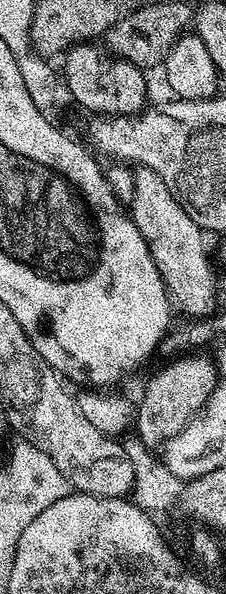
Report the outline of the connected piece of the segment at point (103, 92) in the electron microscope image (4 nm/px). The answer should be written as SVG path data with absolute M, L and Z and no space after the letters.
M83 42L67 48L60 64L60 76L64 81L65 91L90 114L104 116L134 116L147 107L146 76L143 69L121 59L109 51L98 49L94 42Z

